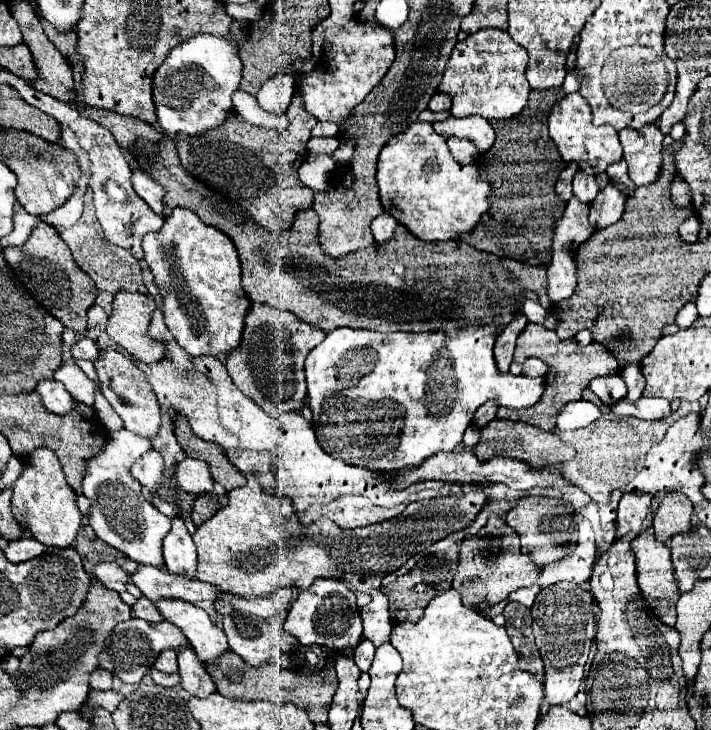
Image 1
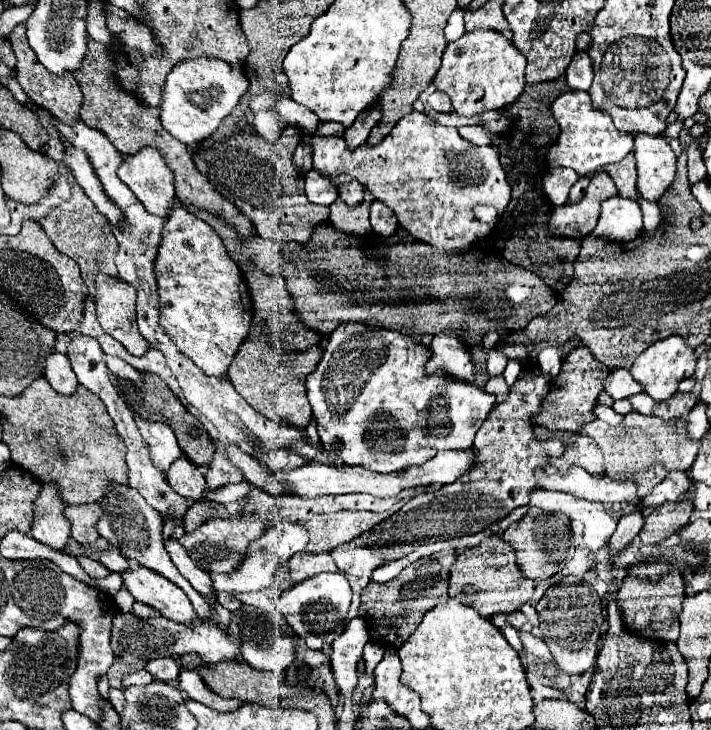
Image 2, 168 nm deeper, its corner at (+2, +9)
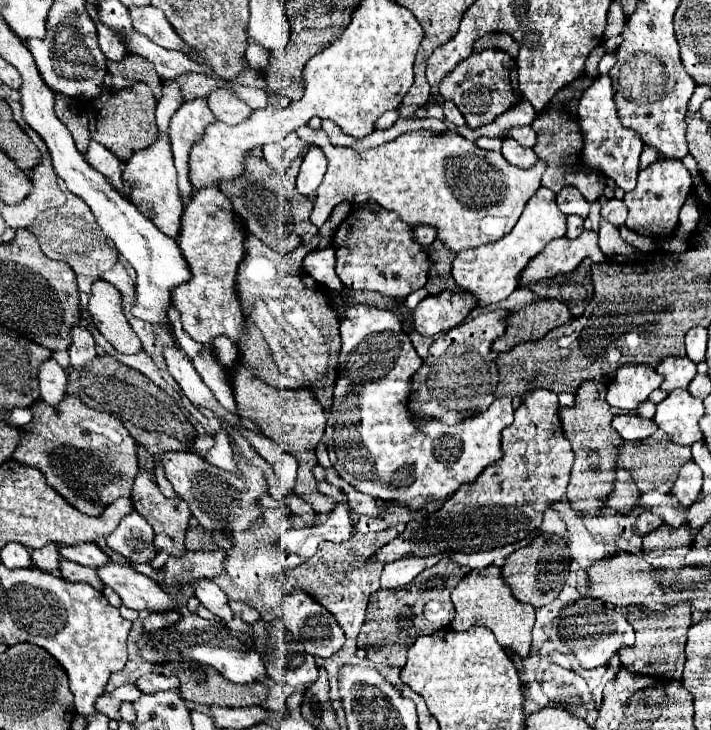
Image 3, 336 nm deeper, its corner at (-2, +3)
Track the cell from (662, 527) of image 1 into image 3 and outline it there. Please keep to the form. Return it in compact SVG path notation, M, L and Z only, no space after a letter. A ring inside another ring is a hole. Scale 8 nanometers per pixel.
M662 524L658 530L646 534L644 552L654 552L654 550L664 552L664 550L670 550L670 548L690 546L690 536L692 536L692 530L688 526L674 530L668 524Z

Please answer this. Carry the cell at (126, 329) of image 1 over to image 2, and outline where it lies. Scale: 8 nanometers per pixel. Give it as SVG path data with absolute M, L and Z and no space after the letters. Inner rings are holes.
M108 274L96 276L96 316L104 332L116 338L130 354L140 356L148 352L150 346L136 326L136 288L128 286L128 282L120 282L120 278L110 278Z

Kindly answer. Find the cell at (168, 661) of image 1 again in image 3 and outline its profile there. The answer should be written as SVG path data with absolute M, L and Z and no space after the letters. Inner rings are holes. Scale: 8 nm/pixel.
M150 672L150 674L144 674L138 682L136 682L138 690L142 694L156 694L160 690L172 690L172 692L178 692L178 686L180 682L174 678L174 676L162 676L158 672Z

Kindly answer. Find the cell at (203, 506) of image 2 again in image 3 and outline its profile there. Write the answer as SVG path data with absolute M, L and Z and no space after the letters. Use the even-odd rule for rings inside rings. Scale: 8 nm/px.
M200 526L188 528L184 544L186 544L188 552L196 552L196 550L202 550L202 552L206 552L206 550L224 550L224 552L228 552L232 548L230 540L224 534L220 534L220 532L206 534Z

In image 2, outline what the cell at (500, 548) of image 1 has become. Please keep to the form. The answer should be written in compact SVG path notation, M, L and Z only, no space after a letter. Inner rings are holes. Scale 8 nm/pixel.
M490 534L478 546L466 548L464 554L456 558L456 562L450 568L448 594L460 598L460 602L472 606L484 618L490 618L496 612L520 610L520 606L532 598L534 582L530 578L524 578L516 562L514 548L506 544L500 534Z

